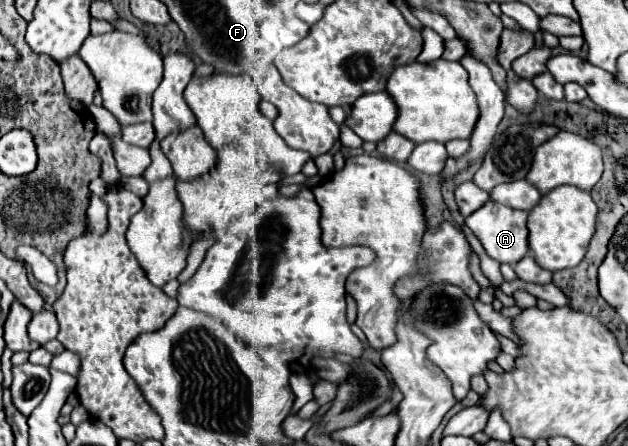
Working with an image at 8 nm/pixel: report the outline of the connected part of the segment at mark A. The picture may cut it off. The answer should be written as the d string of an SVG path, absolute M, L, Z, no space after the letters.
M491 200L485 202L485 206L481 206L479 210L475 210L473 214L469 214L465 218L465 224L471 228L471 232L479 238L479 242L483 244L485 252L497 260L499 264L517 264L527 252L527 212L523 210L513 210L513 208L507 208L503 204L493 204Z

